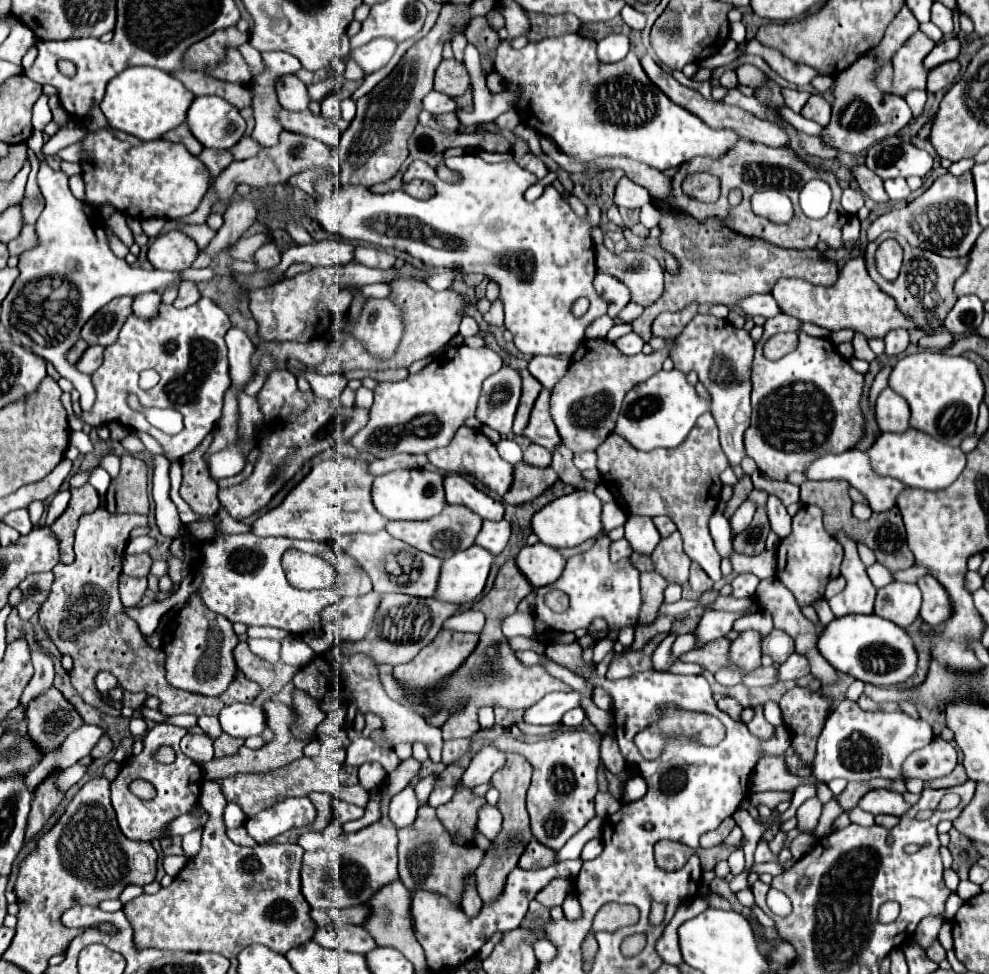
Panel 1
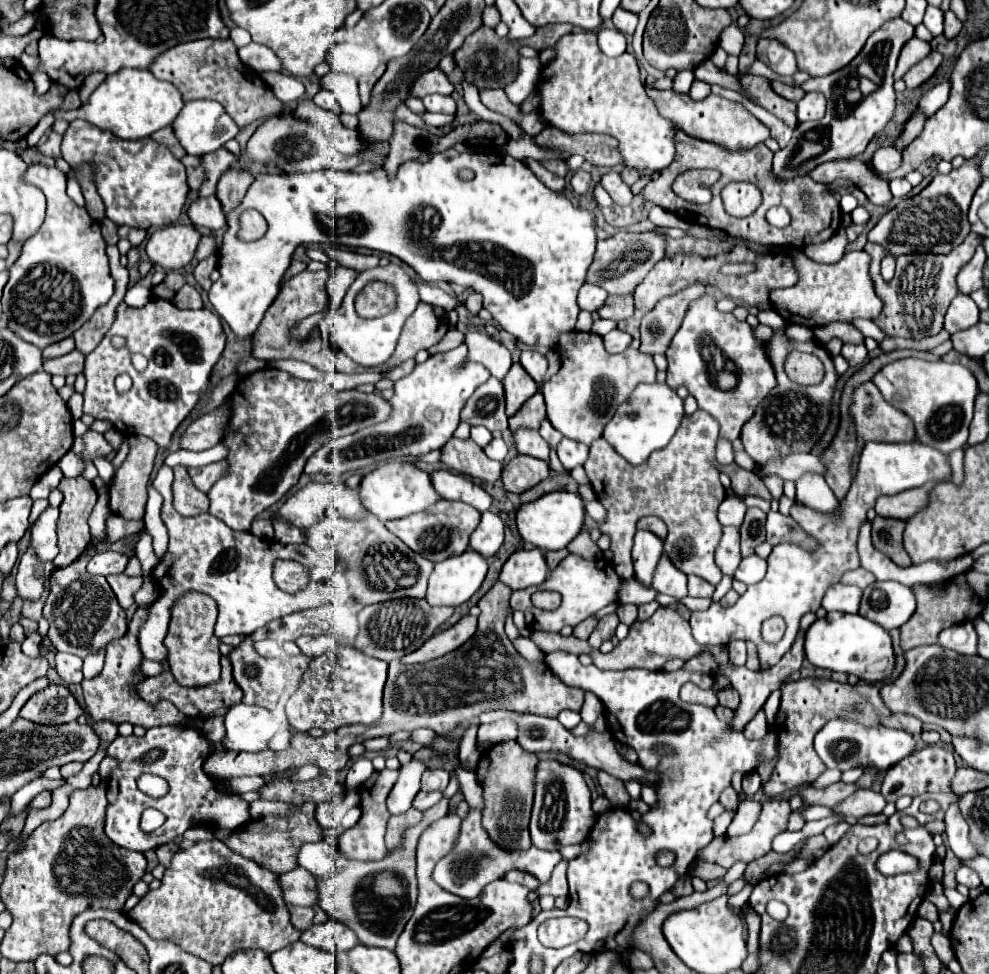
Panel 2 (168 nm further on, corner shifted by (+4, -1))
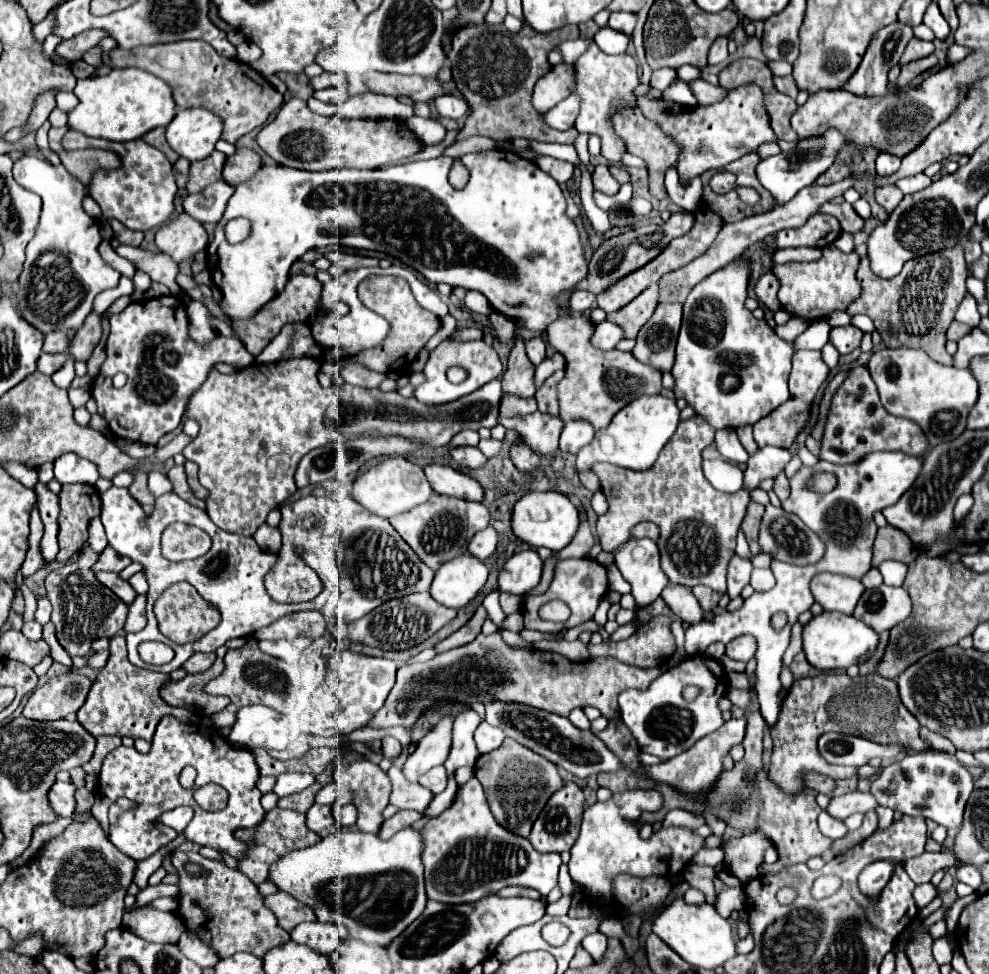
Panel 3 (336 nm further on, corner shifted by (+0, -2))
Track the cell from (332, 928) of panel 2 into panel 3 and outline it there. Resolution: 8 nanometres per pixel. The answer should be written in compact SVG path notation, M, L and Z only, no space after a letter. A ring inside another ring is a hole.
M301 922L297 924L289 936L297 944L307 944L319 954L329 956L345 938L347 938L347 929L331 923L323 922Z

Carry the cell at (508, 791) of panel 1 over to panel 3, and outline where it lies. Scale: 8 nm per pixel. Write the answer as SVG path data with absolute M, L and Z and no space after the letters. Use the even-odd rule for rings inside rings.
M505 738L497 750L481 754L475 764L475 776L485 790L487 802L497 822L509 832L515 832L525 838L529 836L533 822L537 820L547 800L563 786L563 780L553 762L535 754L513 738Z

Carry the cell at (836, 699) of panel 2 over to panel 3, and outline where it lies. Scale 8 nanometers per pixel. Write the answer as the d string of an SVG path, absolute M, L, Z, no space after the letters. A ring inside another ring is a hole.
M819 674L813 680L795 680L781 702L779 718L771 726L773 756L769 778L779 784L783 792L795 794L803 790L803 774L809 770L827 774L833 780L855 776L856 767L827 764L817 752L819 736L833 732L835 728L855 728L855 736L887 738L887 744L901 744L903 748L911 748L915 752L927 748L927 744L919 738L921 724L917 724L917 720L913 720L909 710L901 704L895 680L887 680L877 674L855 678L847 674Z

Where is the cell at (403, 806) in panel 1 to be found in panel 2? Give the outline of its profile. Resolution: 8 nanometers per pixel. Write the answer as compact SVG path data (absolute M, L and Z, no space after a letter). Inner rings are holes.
M411 761L407 765L401 765L401 775L387 797L387 809L391 815L399 815L411 809L411 803L419 793L419 779L423 771L425 765L421 761Z

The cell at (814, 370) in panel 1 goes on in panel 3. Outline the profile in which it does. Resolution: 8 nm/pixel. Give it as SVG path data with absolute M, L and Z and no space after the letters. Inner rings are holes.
M801 350L793 354L793 370L789 376L789 392L791 398L781 404L781 408L773 410L769 416L765 416L765 420L759 420L757 424L753 424L753 438L759 446L779 446L779 448L789 448L797 434L803 430L807 418L809 418L809 410L811 410L811 402L819 390L819 386L825 382L829 374L827 364L821 358L821 352L815 350Z

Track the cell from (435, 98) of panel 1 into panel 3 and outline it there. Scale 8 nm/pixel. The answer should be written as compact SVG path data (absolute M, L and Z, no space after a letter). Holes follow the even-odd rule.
M453 94L437 96L435 98L435 104L437 104L437 112L441 114L441 118L461 120L469 112L467 102L463 98L459 98L459 96L453 96Z

